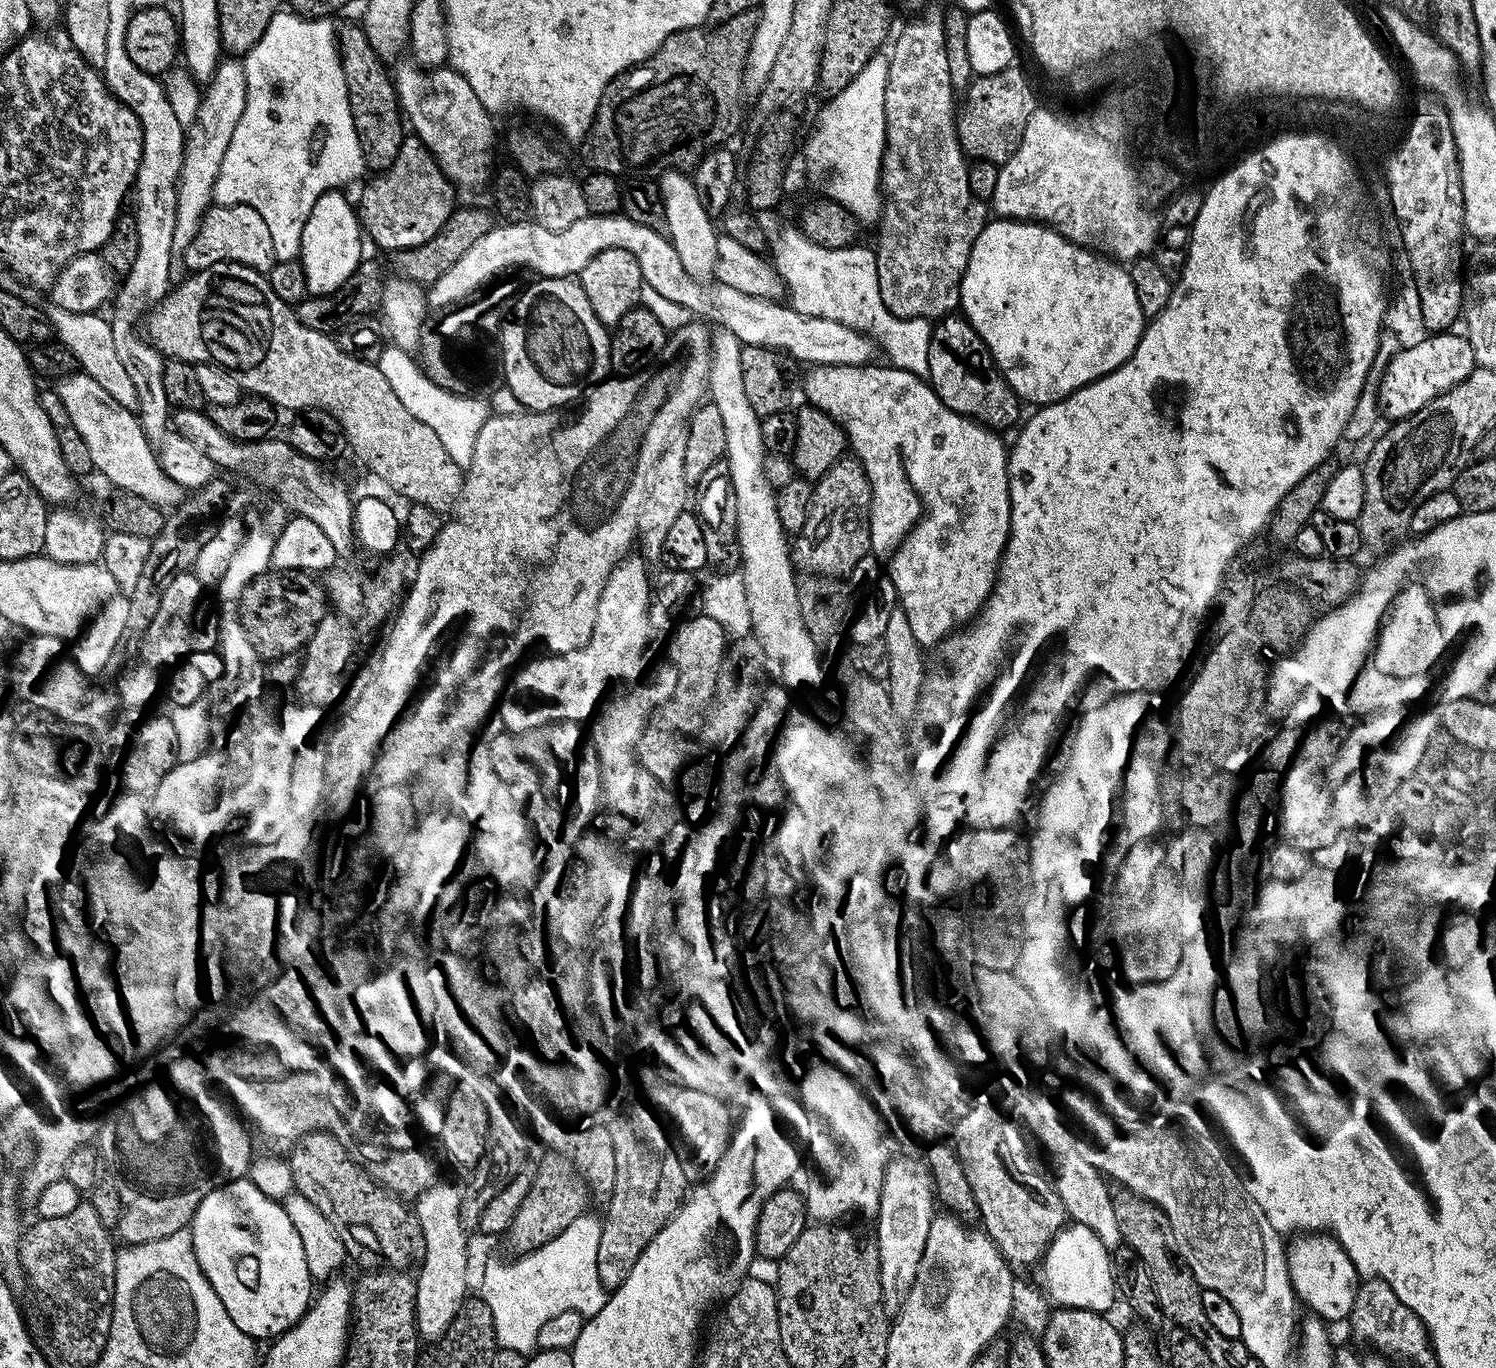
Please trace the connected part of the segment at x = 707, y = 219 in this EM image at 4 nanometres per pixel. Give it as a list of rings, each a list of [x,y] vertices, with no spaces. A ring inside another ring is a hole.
[[[665,169],[657,179],[660,196],[663,198],[664,228],[672,245],[681,259],[686,274],[699,284],[713,281],[716,272],[718,230],[712,224],[711,213],[699,201],[697,188],[691,177],[676,169]]]

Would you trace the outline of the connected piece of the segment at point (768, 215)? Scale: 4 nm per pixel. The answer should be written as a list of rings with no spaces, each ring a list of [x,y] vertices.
[[[775,211],[759,213],[758,219],[768,239],[776,273],[786,285],[790,306],[798,314],[830,318],[842,326],[871,336],[879,351],[889,356],[891,367],[901,368],[924,378],[928,374],[928,355],[933,325],[926,320],[899,320],[882,302],[878,290],[876,253],[871,247],[827,248],[804,237],[795,223],[787,224]]]

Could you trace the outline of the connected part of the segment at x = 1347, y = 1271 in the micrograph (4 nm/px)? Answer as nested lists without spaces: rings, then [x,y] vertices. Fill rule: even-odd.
[[[1296,1240],[1286,1248],[1288,1278],[1297,1301],[1325,1322],[1347,1321],[1351,1317],[1358,1287],[1356,1268],[1350,1258],[1343,1250],[1335,1251],[1324,1252],[1323,1246],[1316,1240]]]

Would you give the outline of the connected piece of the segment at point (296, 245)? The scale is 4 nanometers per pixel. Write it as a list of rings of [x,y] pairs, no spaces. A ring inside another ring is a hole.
[[[292,10],[284,11],[277,11],[276,16],[270,18],[270,26],[266,26],[260,41],[243,57],[242,63],[246,74],[246,102],[242,110],[242,118],[238,118],[238,126],[234,126],[234,136],[230,138],[228,152],[224,155],[224,167],[221,168],[220,177],[216,179],[216,184],[212,187],[212,198],[216,204],[226,206],[245,204],[254,206],[254,210],[258,210],[258,214],[262,214],[262,219],[266,221],[266,226],[270,229],[270,238],[274,241],[274,254],[277,261],[280,262],[295,261],[299,257],[302,228],[306,225],[306,220],[310,217],[311,210],[320,195],[332,189],[343,189],[345,187],[343,184],[358,179],[363,172],[366,172],[362,146],[358,142],[358,134],[354,130],[354,118],[348,101],[346,74],[344,73],[344,63],[340,60],[337,29],[335,27],[332,29],[331,19],[307,19]]]

